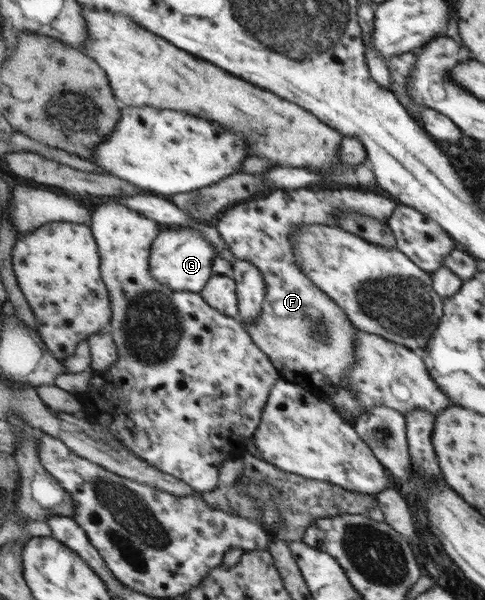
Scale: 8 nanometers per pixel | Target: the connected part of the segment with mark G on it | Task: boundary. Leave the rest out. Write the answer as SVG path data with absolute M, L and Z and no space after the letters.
M187 228L168 229L154 240L150 254L150 270L154 277L172 289L178 291L201 292L214 274L214 259L218 251L214 245L193 230Z

